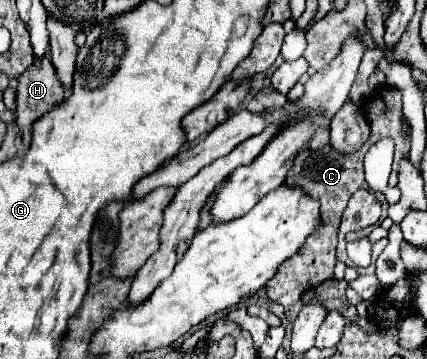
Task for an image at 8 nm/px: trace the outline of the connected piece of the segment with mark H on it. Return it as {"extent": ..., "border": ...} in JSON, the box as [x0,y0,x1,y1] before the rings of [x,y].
{"extent":[17,57,65,143],"border":[[[41,57],[31,67],[27,67],[21,75],[17,75],[17,125],[23,135],[23,143],[31,143],[31,125],[35,119],[39,119],[45,111],[49,111],[55,103],[59,103],[65,97],[65,87],[57,79],[57,71],[49,57]]]}

